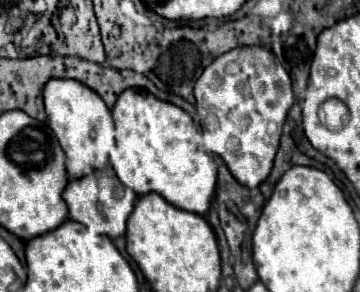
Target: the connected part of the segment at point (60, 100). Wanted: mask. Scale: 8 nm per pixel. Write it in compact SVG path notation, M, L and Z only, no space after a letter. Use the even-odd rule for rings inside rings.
M50 79L44 87L44 103L46 103L46 115L48 115L48 125L54 131L54 135L58 137L60 147L66 153L66 171L70 179L80 179L90 175L96 169L104 169L107 165L112 167L110 155L114 153L116 147L116 125L114 125L114 117L112 110L104 105L104 101L88 87L84 87L82 83L74 81L74 79Z

